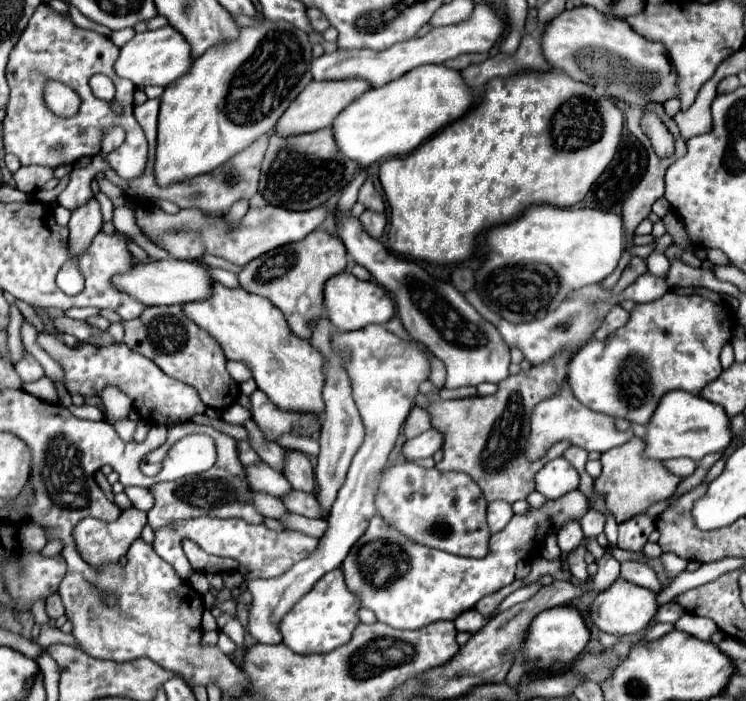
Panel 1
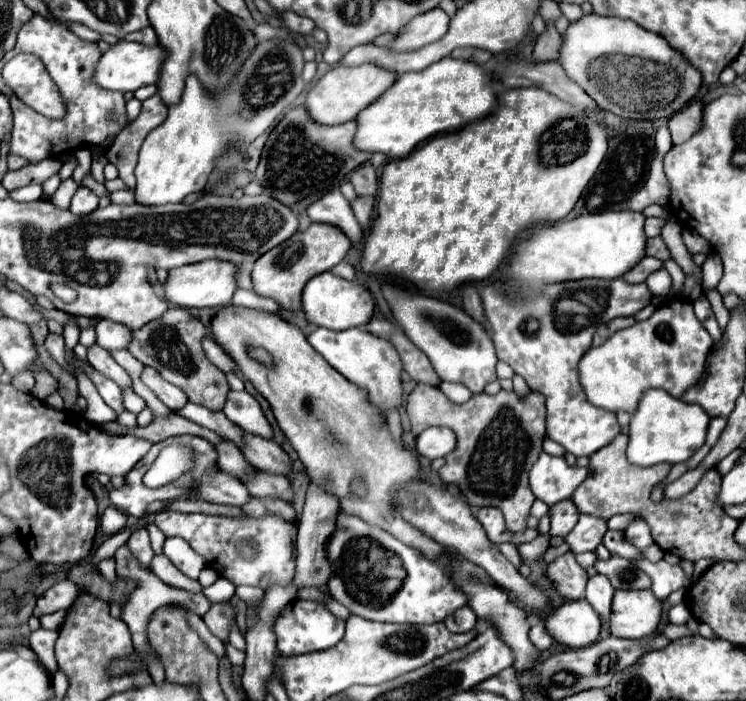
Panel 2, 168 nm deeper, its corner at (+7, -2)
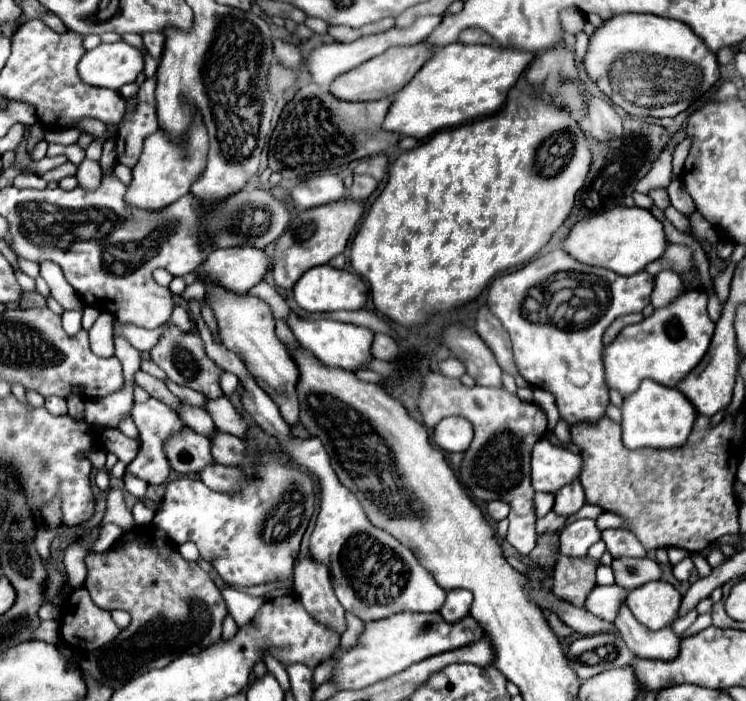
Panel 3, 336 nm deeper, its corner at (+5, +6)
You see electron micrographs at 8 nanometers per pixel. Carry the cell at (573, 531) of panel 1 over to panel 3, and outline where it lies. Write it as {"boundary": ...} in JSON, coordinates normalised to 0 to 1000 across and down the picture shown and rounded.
{"boundary":[[[776,683],[765,686],[765,692],[757,692],[744,703],[744,720],[741,729],[749,735],[771,735],[784,720],[784,700],[776,689]]]}

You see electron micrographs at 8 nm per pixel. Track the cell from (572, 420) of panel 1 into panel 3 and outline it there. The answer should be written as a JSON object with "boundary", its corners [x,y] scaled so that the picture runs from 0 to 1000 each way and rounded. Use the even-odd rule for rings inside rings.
{"boundary":[[[747,355],[747,358],[739,358],[728,367],[720,367],[717,372],[706,375],[704,381],[688,387],[688,389],[680,389],[680,392],[672,392],[661,401],[661,418],[658,418],[658,409],[653,415],[653,438],[658,435],[658,447],[664,447],[664,452],[669,452],[672,464],[677,466],[677,472],[685,478],[685,486],[688,486],[688,504],[690,504],[690,518],[693,518],[693,526],[698,532],[698,538],[712,546],[714,552],[725,552],[725,555],[733,555],[739,558],[744,566],[747,566],[747,581],[749,581],[749,589],[752,595],[768,606],[773,601],[800,601],[814,578],[816,578],[816,555],[814,555],[814,546],[811,546],[811,526],[808,526],[808,489],[806,489],[806,481],[811,475],[811,469],[832,449],[843,449],[843,447],[859,447],[867,435],[870,435],[870,424],[873,424],[873,415],[875,415],[875,407],[878,407],[878,395],[870,392],[867,387],[859,387],[859,389],[851,389],[846,395],[832,395],[827,389],[819,389],[816,384],[806,384],[806,381],[792,381],[792,378],[782,378],[776,372],[771,372],[760,358],[755,355]],[[752,387],[752,407],[768,412],[771,418],[771,429],[773,435],[768,435],[768,429],[763,429],[763,438],[757,444],[757,449],[752,452],[765,452],[765,458],[760,461],[712,461],[709,455],[704,455],[701,449],[701,427],[706,421],[706,415],[712,409],[723,409],[728,401],[733,401],[739,392],[749,389]]]}

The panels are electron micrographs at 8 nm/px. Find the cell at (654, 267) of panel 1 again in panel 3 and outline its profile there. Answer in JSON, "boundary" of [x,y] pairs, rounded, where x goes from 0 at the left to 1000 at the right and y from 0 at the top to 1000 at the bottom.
{"boundary":[[[889,387],[878,395],[878,412],[873,421],[873,435],[878,441],[894,438],[902,427],[908,427],[916,418],[918,418],[918,407],[916,407],[913,395],[902,387]]]}

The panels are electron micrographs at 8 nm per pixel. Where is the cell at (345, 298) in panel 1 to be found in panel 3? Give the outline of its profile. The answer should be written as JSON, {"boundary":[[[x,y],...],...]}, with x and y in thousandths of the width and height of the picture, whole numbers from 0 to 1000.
{"boundary":[[[428,378],[414,384],[393,409],[393,424],[398,429],[398,435],[412,444],[412,447],[433,447],[433,444],[473,444],[473,441],[484,441],[492,429],[492,404],[462,384],[446,384],[444,378]]]}

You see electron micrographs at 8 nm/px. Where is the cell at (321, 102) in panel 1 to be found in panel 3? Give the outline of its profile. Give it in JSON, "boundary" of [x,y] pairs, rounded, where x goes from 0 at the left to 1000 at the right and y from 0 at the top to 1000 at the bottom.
{"boundary":[[[567,58],[562,64],[543,64],[543,67],[524,67],[516,76],[489,87],[487,93],[471,98],[462,107],[454,107],[441,130],[449,138],[457,138],[462,144],[503,144],[511,138],[521,138],[529,136],[532,130],[538,130],[554,110],[556,104],[572,90],[572,84],[580,78],[580,70],[572,70],[572,64],[567,64]]]}

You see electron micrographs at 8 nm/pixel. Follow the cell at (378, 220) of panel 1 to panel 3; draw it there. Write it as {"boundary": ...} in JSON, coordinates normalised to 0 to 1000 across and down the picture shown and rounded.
{"boundary":[[[476,250],[471,264],[471,281],[473,284],[492,284],[505,270],[505,258],[492,250]]]}

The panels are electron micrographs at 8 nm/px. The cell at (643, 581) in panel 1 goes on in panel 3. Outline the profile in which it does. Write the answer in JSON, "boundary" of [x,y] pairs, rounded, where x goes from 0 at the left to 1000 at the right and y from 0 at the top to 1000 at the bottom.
{"boundary":[[[835,795],[835,797],[822,800],[819,809],[824,817],[827,835],[832,835],[840,843],[854,840],[857,835],[867,829],[886,826],[886,806],[873,795],[859,795],[859,797]]]}

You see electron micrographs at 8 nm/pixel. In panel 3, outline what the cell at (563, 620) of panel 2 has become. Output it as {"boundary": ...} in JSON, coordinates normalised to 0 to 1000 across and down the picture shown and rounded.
{"boundary":[[[800,835],[790,852],[787,852],[787,860],[784,860],[784,869],[792,872],[795,877],[800,877],[803,883],[811,883],[811,886],[824,886],[832,863],[838,860],[840,854],[840,840],[830,837],[830,835],[816,835],[816,837],[806,837]]]}

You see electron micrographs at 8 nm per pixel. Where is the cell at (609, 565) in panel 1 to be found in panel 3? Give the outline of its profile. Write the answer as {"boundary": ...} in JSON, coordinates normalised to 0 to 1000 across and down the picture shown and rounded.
{"boundary":[[[835,863],[830,880],[824,883],[824,894],[840,923],[851,932],[851,940],[902,943],[910,934],[913,909],[908,909],[899,894],[873,900],[849,880],[840,863]]]}

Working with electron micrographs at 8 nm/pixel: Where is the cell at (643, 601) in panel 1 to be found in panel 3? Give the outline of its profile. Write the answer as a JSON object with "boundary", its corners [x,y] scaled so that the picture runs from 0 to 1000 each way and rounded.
{"boundary":[[[870,829],[843,846],[840,866],[865,894],[889,897],[908,883],[913,846],[894,829]]]}

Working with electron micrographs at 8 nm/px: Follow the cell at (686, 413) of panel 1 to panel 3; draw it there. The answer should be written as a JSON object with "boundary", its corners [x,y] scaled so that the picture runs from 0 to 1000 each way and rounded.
{"boundary":[[[873,541],[859,544],[859,552],[835,566],[832,578],[832,612],[835,612],[835,632],[843,641],[857,638],[878,638],[878,641],[902,641],[913,638],[934,598],[934,589],[924,569],[905,552],[883,549]]]}

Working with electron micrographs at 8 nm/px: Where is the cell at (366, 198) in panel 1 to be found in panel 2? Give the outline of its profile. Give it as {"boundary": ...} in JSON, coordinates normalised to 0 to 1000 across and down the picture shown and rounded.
{"boundary":[[[495,233],[479,238],[479,241],[471,247],[468,258],[473,261],[476,275],[479,275],[481,281],[489,281],[489,278],[500,281],[500,278],[505,275],[505,247],[503,247],[503,241],[500,241]]]}

